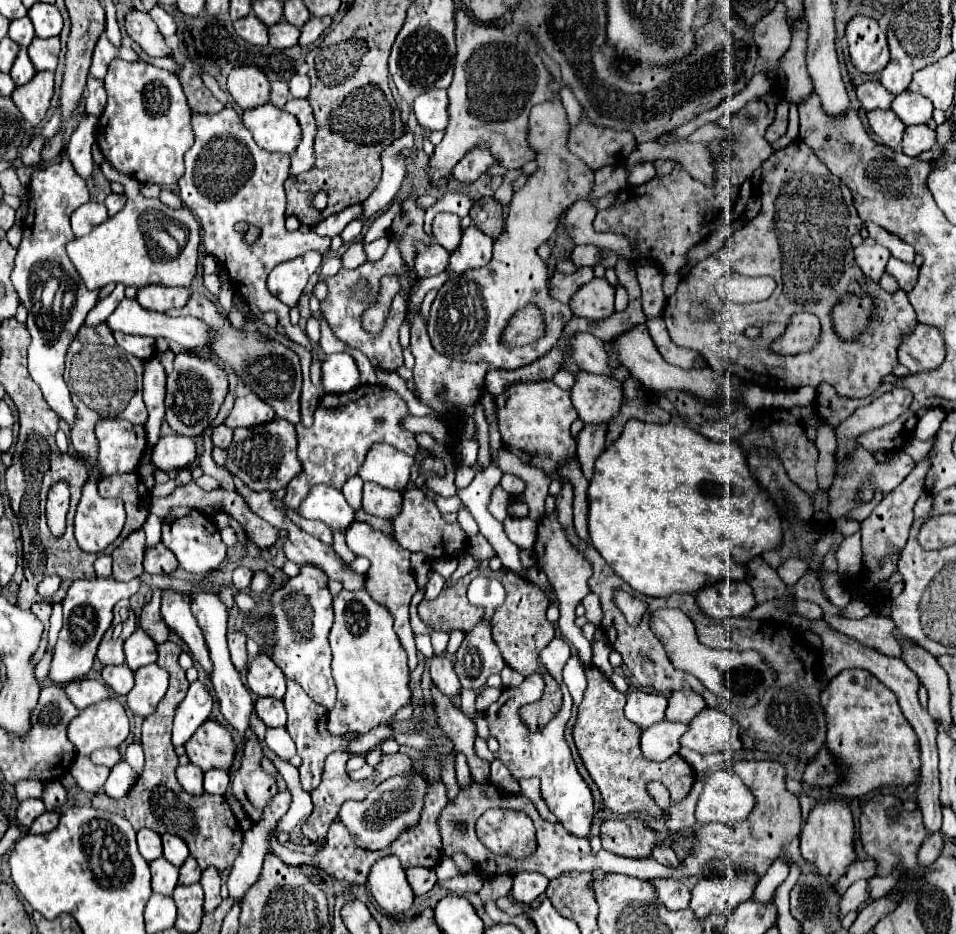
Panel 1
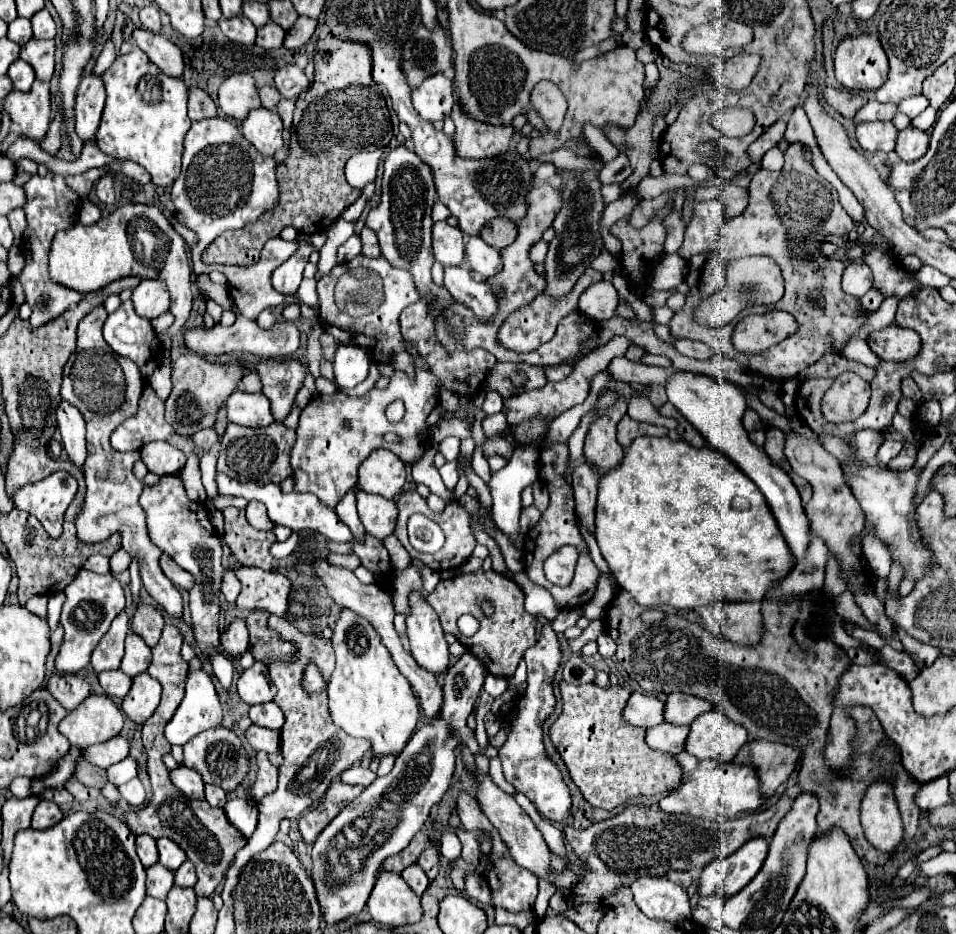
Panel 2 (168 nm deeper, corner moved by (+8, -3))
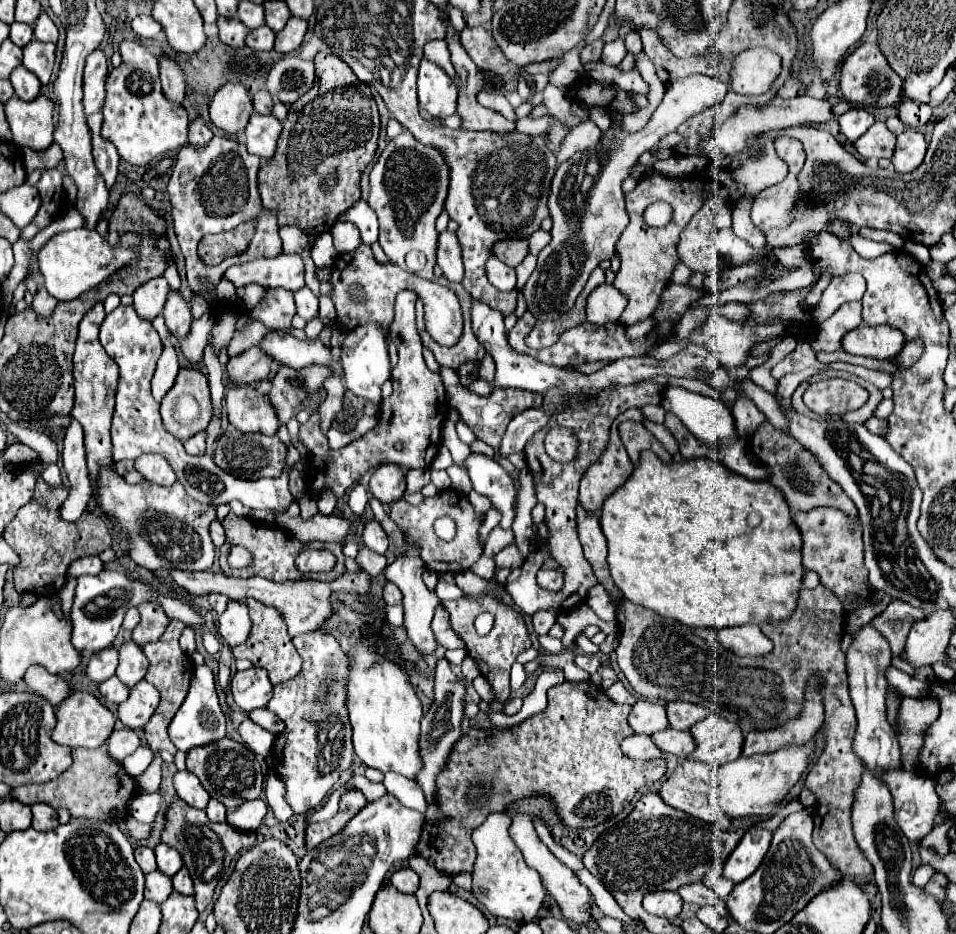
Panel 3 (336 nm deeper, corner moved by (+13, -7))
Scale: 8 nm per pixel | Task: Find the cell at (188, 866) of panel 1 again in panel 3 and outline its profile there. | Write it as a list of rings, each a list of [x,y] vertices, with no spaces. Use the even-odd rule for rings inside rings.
[[[182,867],[174,877],[172,877],[172,883],[174,883],[174,889],[182,895],[192,895],[194,893],[194,887],[192,887],[192,879],[188,875],[188,869]]]

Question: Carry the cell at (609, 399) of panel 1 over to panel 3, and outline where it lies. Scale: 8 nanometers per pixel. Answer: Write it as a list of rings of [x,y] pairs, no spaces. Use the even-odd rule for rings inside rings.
[[[628,409],[626,413],[622,413],[620,417],[614,419],[612,429],[610,429],[610,443],[608,443],[606,453],[602,455],[602,459],[600,459],[596,465],[592,465],[592,467],[584,473],[584,477],[582,477],[582,481],[580,481],[580,505],[582,505],[588,513],[600,513],[604,501],[606,501],[620,485],[624,485],[626,479],[628,479],[628,477],[632,475],[632,471],[634,471],[634,465],[632,465],[632,461],[630,461],[630,457],[628,457],[628,453],[626,453],[626,449],[624,449],[624,443],[622,443],[620,435],[618,435],[618,425],[624,423],[624,421],[638,421],[638,423],[642,423],[642,421],[644,421],[644,415],[642,415],[640,409]]]

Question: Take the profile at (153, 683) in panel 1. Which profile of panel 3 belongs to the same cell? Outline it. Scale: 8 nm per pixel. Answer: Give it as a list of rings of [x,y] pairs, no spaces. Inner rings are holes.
[[[140,681],[130,689],[126,703],[120,703],[118,717],[128,729],[144,727],[160,703],[160,693],[148,681]]]

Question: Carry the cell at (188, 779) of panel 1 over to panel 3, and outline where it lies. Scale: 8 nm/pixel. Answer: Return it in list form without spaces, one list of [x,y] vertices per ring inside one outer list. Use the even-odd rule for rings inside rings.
[[[178,771],[174,775],[174,787],[182,801],[186,801],[188,805],[192,805],[196,809],[206,809],[210,797],[208,797],[206,789],[200,785],[196,775],[192,775],[190,771]]]

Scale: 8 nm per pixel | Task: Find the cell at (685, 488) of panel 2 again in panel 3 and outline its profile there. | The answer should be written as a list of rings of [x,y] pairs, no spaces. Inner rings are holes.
[[[644,451],[632,477],[614,495],[610,495],[606,499],[606,503],[602,507],[600,525],[602,525],[602,531],[608,541],[608,565],[610,565],[614,583],[618,585],[618,589],[622,591],[622,595],[628,601],[648,607],[648,609],[656,611],[660,617],[674,619],[688,627],[708,627],[708,629],[718,631],[724,627],[738,627],[738,625],[746,625],[746,623],[762,625],[766,619],[784,621],[796,609],[798,593],[802,587],[802,577],[806,573],[806,569],[802,565],[802,537],[798,535],[798,529],[790,515],[790,507],[786,505],[782,491],[776,489],[770,481],[750,481],[738,473],[728,471],[722,463],[708,459],[708,457],[680,461],[680,463],[662,463],[662,461],[658,461],[658,457],[654,457],[654,453]]]

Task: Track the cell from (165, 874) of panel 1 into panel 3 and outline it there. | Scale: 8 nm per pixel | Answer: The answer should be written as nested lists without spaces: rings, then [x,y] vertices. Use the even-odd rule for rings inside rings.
[[[152,871],[146,875],[146,891],[144,897],[156,903],[164,903],[172,893],[172,879],[160,871]]]

